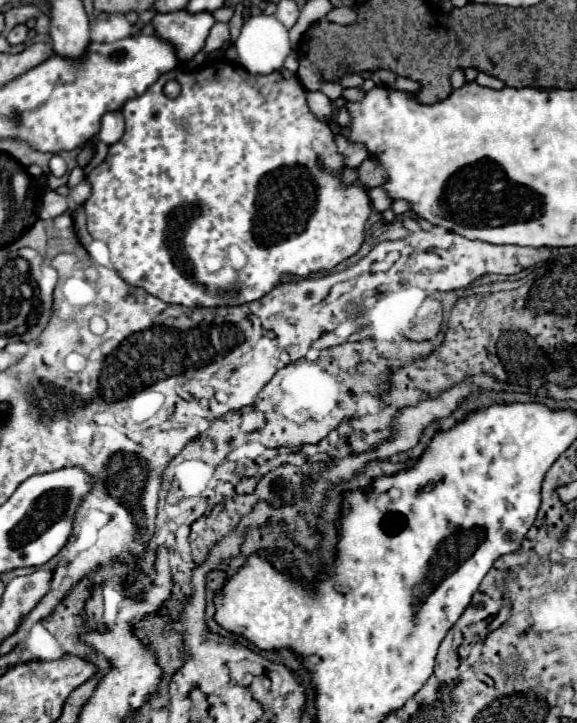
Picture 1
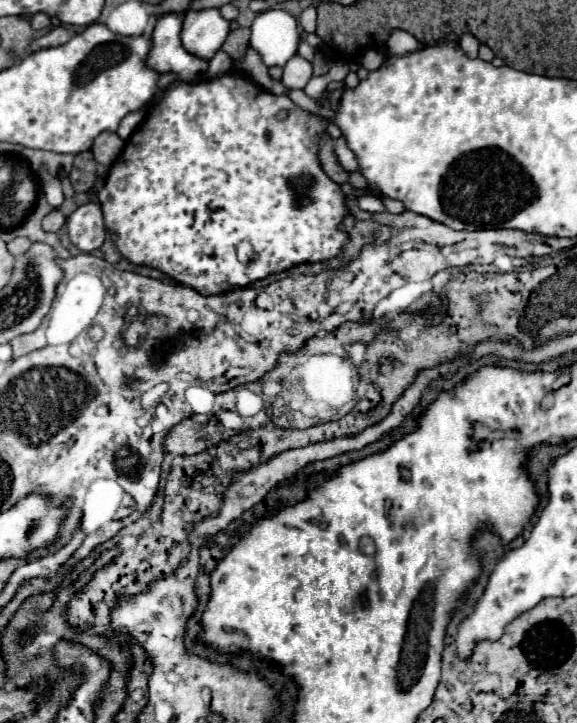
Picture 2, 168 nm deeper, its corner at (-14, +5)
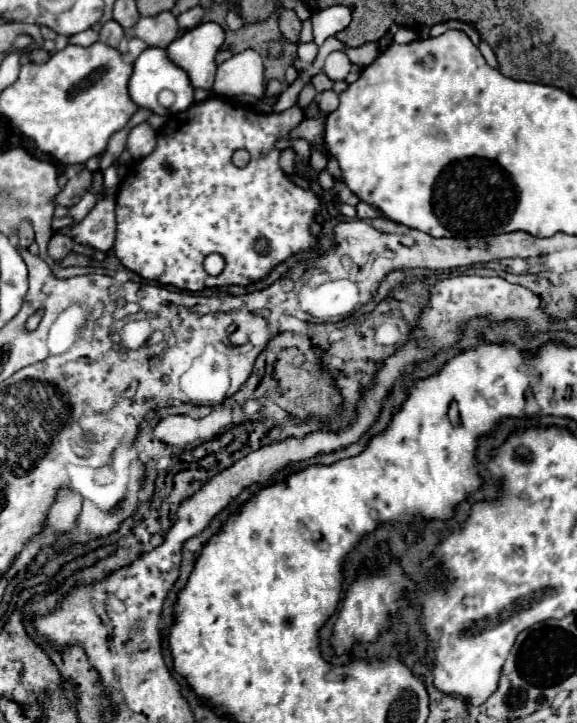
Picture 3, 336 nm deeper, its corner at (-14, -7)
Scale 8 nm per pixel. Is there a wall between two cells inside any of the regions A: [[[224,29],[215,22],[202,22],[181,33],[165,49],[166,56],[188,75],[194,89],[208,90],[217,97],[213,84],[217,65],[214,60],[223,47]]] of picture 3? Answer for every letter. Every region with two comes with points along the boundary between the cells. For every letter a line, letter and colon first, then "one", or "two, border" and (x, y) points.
A: one

